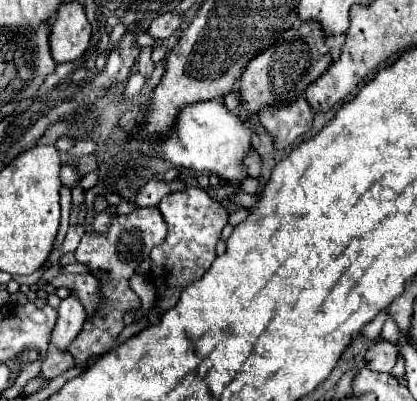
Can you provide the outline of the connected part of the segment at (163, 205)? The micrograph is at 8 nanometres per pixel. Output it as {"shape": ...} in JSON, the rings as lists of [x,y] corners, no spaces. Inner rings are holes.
{"shape":[[[184,188],[180,192],[172,192],[164,196],[158,204],[166,224],[168,234],[164,244],[156,246],[150,254],[152,260],[152,280],[158,288],[156,304],[160,306],[160,314],[172,306],[176,306],[180,292],[194,280],[198,280],[214,262],[216,252],[214,246],[220,240],[220,232],[228,222],[228,212],[220,206],[220,202],[212,200],[202,188]]]}

